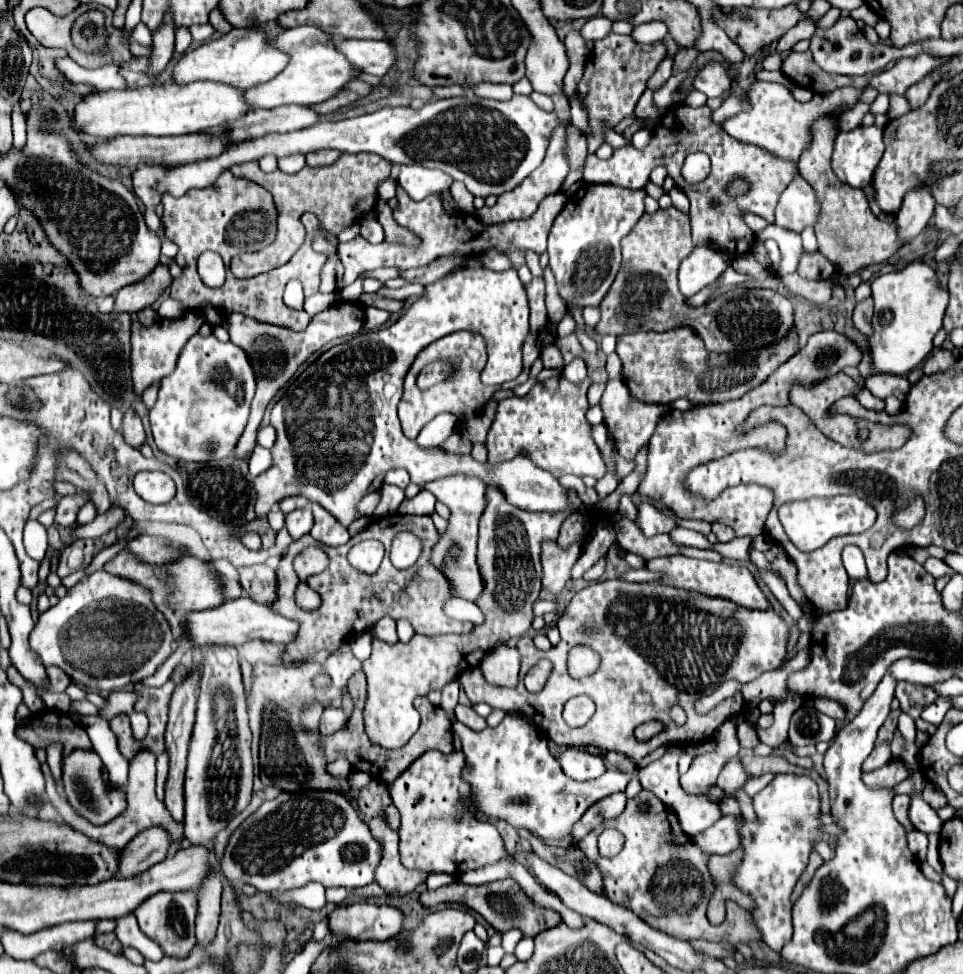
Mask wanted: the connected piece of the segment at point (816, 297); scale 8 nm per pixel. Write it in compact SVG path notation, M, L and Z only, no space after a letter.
M787 275L781 279L795 295L805 297L807 301L815 305L823 305L831 299L831 281L829 279L817 279L817 281L805 281L799 275Z

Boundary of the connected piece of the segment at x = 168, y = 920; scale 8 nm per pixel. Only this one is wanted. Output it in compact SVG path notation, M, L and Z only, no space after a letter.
M177 891L177 893L155 893L145 899L133 915L139 921L141 931L161 945L165 955L171 957L187 957L187 953L195 947L195 913L197 913L197 893L195 891Z

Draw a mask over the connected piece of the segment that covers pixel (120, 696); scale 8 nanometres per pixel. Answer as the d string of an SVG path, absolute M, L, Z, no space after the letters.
M115 691L107 697L107 705L103 709L99 709L99 713L107 719L111 719L113 715L119 713L131 713L133 705L137 703L137 693L135 691Z

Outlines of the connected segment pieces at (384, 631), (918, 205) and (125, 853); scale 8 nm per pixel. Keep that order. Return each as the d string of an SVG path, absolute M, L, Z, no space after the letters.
M383 617L375 627L373 631L377 633L377 637L381 637L383 641L389 641L389 643L397 643L397 631L395 631L395 621L391 617Z
M911 189L905 195L905 201L899 209L901 215L897 213L899 231L905 241L911 241L921 233L921 229L927 225L927 221L933 215L933 205L935 201L929 189Z
M151 827L137 833L137 837L133 837L129 845L125 845L125 849L119 853L119 869L115 877L125 879L145 873L149 867L165 859L167 849L169 839L163 827Z

